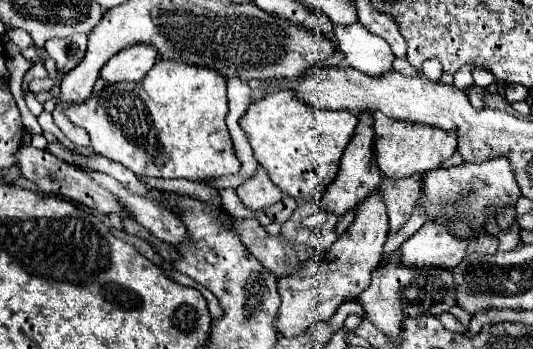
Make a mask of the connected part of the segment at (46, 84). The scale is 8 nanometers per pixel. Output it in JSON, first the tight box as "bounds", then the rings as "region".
{"bounds":[29,78,55,94],"region":[[[45,78],[45,80],[31,80],[31,82],[29,82],[29,90],[31,90],[33,94],[47,92],[47,90],[51,90],[53,86],[55,86],[55,80],[51,80],[51,78]]]}

